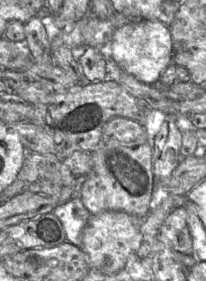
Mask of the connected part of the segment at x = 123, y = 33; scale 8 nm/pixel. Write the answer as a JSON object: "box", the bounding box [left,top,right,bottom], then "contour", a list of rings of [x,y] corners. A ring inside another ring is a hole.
{"box":[110,20,173,85],"contour":[[[132,20],[115,30],[110,41],[110,58],[138,81],[154,85],[173,63],[173,44],[167,25],[154,20]]]}

